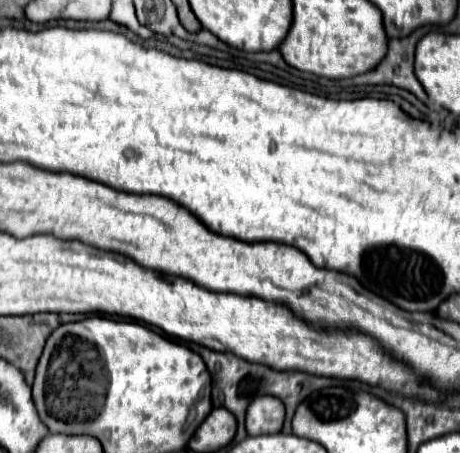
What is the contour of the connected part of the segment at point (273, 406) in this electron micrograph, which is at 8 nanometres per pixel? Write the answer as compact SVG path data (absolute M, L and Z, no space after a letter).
M260 396L248 404L246 430L250 436L276 434L284 424L284 404L276 396Z

